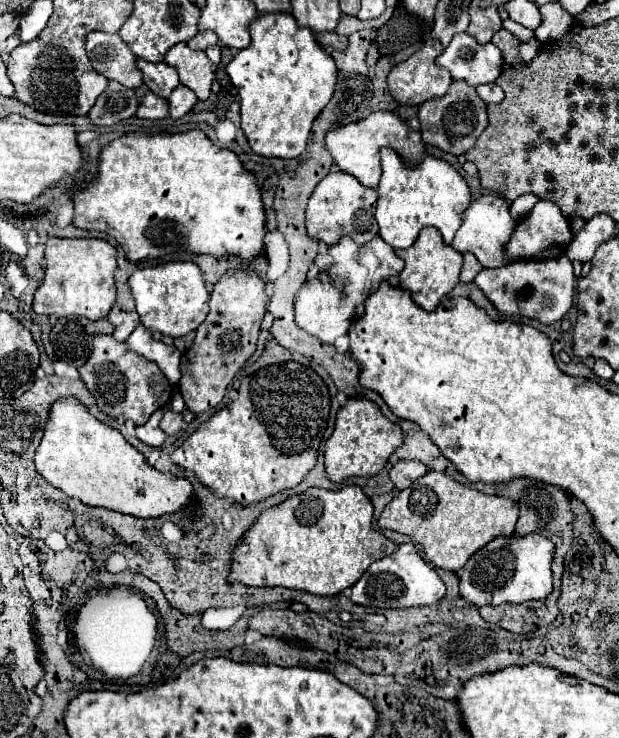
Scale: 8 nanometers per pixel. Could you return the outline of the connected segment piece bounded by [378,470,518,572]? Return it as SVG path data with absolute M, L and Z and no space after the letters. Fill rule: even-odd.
M426 472L408 490L400 490L378 518L380 528L396 530L416 538L428 560L444 570L460 570L468 556L496 536L512 536L518 506L504 496L488 496L472 490L444 472Z

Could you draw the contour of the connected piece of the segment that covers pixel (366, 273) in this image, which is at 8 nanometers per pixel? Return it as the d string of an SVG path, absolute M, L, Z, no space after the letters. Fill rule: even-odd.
M380 236L372 238L364 246L356 246L352 238L342 238L336 246L328 246L328 252L318 254L314 258L314 266L316 274L306 280L306 284L294 298L296 324L308 334L318 336L322 342L332 344L338 336L346 334L354 318L364 312L364 300L368 298L368 294L372 294L390 276L402 272L404 260L396 256L392 246L388 246ZM360 254L366 254L368 262L378 262L378 266L374 266L374 270L370 272L368 266L360 262Z

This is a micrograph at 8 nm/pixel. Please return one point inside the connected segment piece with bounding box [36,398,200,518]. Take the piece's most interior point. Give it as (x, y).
(86, 459)

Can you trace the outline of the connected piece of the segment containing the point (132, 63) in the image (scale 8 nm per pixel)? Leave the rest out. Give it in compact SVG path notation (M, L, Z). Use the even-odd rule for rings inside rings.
M90 32L86 38L86 52L92 68L108 80L116 80L132 90L142 84L142 74L136 68L136 56L118 34Z

